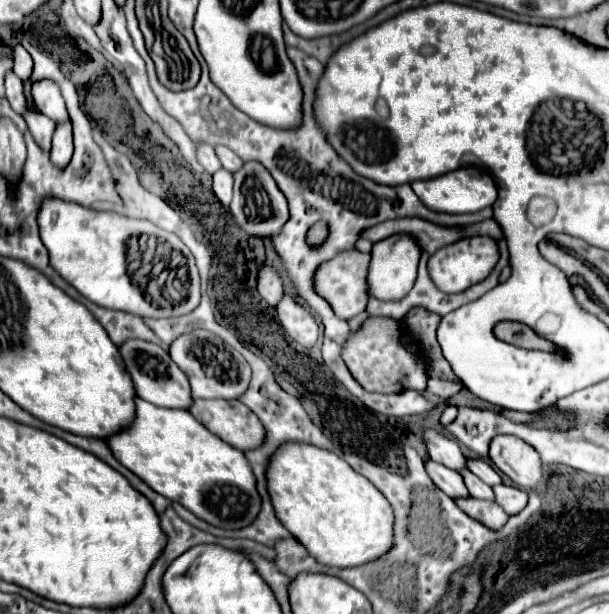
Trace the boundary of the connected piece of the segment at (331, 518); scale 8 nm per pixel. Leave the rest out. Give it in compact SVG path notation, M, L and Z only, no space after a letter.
M286 443L270 459L268 491L282 525L322 565L360 567L378 561L396 543L396 519L388 499L332 451L306 443Z

